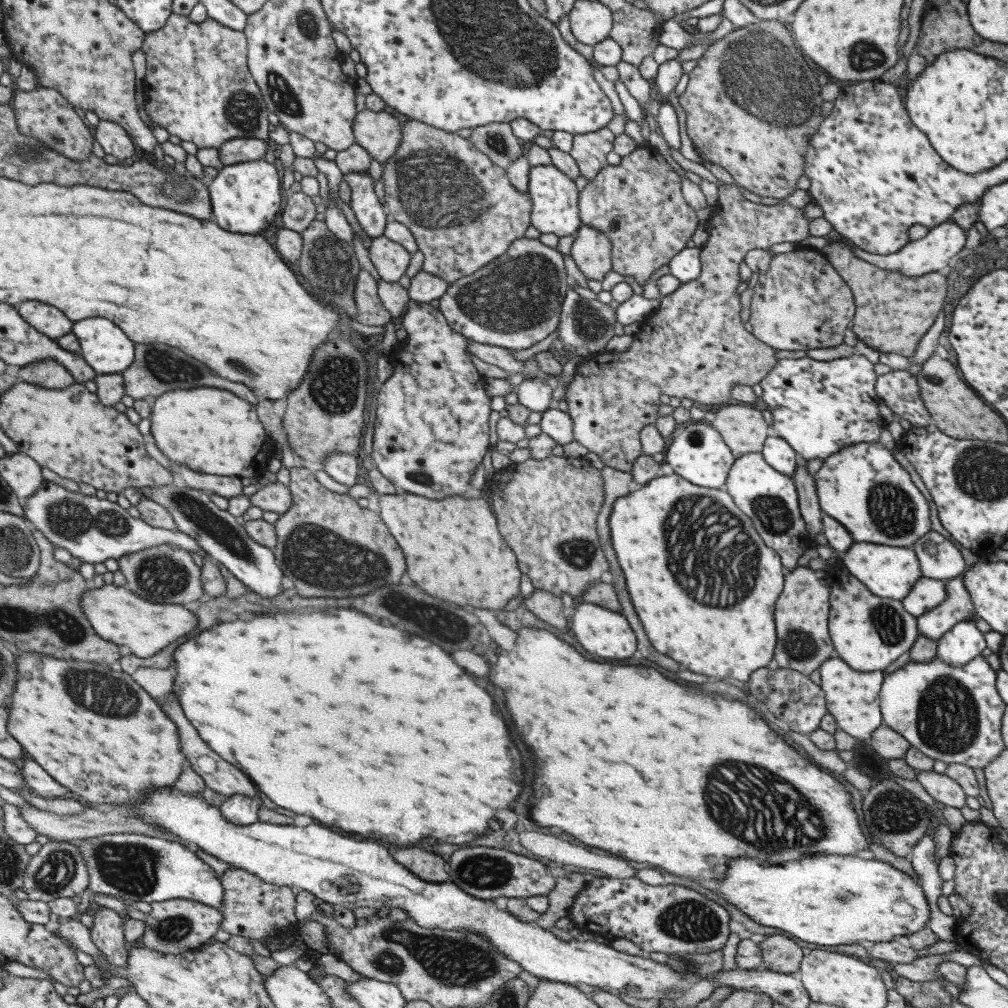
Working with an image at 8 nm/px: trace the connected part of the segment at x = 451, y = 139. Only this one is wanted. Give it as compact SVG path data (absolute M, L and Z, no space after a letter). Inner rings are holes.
M408 119L401 124L401 134L402 137L396 151L385 162L381 163L381 166L385 168L381 176L385 194L384 206L389 218L404 224L413 235L418 246L418 251L422 252L424 256L421 271L438 276L440 279L448 282L448 284L453 283L454 280L462 276L469 276L478 268L484 267L490 260L501 256L511 242L524 236L525 229L530 225L531 198L528 191L525 191L525 193L515 191L515 188L511 186L511 182L506 177L505 168L493 164L487 156L479 152L477 148L474 148L470 140L459 137L457 133L445 132L421 122Z

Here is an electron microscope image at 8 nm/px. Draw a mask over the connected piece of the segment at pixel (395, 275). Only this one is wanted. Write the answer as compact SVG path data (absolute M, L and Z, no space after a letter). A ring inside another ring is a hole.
M381 235L372 239L367 250L379 279L392 283L404 275L410 261L410 252L400 244Z

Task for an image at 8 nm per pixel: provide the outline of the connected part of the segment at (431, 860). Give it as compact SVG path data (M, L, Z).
M405 848L405 850L393 850L393 860L401 864L421 880L431 883L442 883L448 880L446 861L439 855L423 848Z

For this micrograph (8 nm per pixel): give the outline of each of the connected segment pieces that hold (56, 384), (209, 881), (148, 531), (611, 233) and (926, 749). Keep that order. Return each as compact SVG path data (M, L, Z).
M44 358L14 369L20 381L41 388L65 388L74 383L73 377L56 360Z
M137 833L102 834L74 842L88 874L87 886L79 894L80 902L76 904L78 913L92 906L92 894L108 894L122 901L147 904L191 899L220 912L222 886L217 874L187 846Z
M45 481L31 496L23 498L21 506L23 518L37 529L37 532L41 532L51 546L65 549L71 557L77 558L82 563L95 565L109 558L117 561L129 553L161 545L171 545L187 553L196 553L199 557L206 556L199 544L193 538L185 536L183 532L147 525L139 517L130 516L117 503L97 499L95 495L71 493L50 481Z
M639 146L620 158L617 165L606 164L588 184L578 192L579 218L583 225L602 232L611 243L611 271L632 276L640 286L655 270L667 265L669 259L685 248L699 224L696 211L682 198L680 178L665 159L651 146Z
M981 656L959 666L949 666L935 657L927 664L908 662L882 677L878 694L882 724L898 732L911 747L933 760L941 760L946 765L963 764L983 769L1006 748L1000 735L1001 717L1006 704L996 691L995 679L996 672Z

